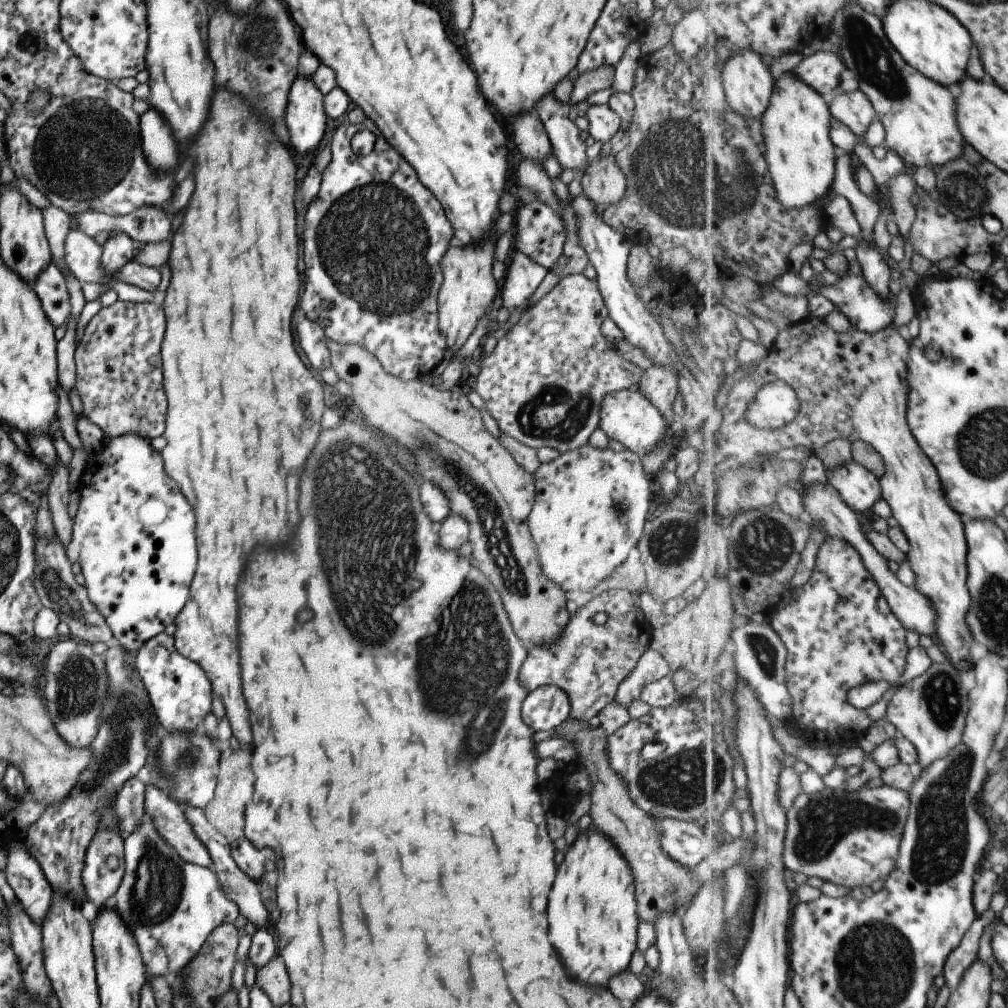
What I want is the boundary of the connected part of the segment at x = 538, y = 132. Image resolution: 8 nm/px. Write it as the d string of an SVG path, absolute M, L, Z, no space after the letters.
M534 110L514 117L514 140L522 156L544 164L552 150L545 126Z

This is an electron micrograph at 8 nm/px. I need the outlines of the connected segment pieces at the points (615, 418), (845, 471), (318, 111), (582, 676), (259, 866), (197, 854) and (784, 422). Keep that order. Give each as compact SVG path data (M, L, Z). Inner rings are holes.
M624 389L610 393L602 399L598 426L610 439L618 440L639 457L644 457L665 439L667 422L640 391Z
M856 460L829 470L829 481L861 515L872 512L874 504L884 498L881 478Z
M298 74L290 87L285 108L286 124L292 146L300 154L312 152L326 132L328 116L323 98L310 77Z
M612 589L595 594L570 620L552 647L528 646L528 656L523 662L519 679L528 689L554 685L569 698L569 716L593 722L599 710L614 700L618 685L632 672L638 659L649 648L653 627L642 609L636 608L636 595L624 589ZM596 614L606 614L603 624L596 624Z
M244 838L231 844L231 855L240 870L256 884L262 884L263 874L266 872L266 857L262 850L254 848L254 845Z
M153 782L145 783L145 814L153 819L156 832L186 862L208 868L212 866L209 852L191 828L182 806Z
M784 379L762 387L749 406L749 421L758 429L780 430L799 417L803 402L798 391Z

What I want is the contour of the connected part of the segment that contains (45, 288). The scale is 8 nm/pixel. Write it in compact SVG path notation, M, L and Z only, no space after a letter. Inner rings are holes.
M48 263L35 280L34 292L41 300L42 308L57 329L70 317L70 295L61 270Z

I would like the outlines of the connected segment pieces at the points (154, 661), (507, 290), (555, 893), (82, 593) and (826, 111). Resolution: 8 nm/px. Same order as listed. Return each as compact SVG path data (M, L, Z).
M160 633L148 640L135 652L135 665L166 733L202 730L205 716L212 711L212 685L199 664L176 650L173 636Z
M516 249L512 264L505 272L505 280L500 294L502 306L512 308L529 308L528 300L550 270L540 266L535 260Z
M594 826L579 832L566 850L548 896L548 936L576 980L584 982L588 974L588 984L607 986L608 978L628 967L640 921L634 881L626 857Z
M38 537L35 542L37 566L35 568L34 586L44 607L56 612L59 619L68 624L70 636L81 638L86 643L112 642L112 636L106 619L89 599L84 585L80 585L72 574L72 560L68 558L66 548L62 543L52 543L49 539Z
M796 69L784 73L776 81L773 99L762 118L771 173L780 200L790 209L813 205L828 194L836 182L842 152L833 141L831 98L799 77Z

